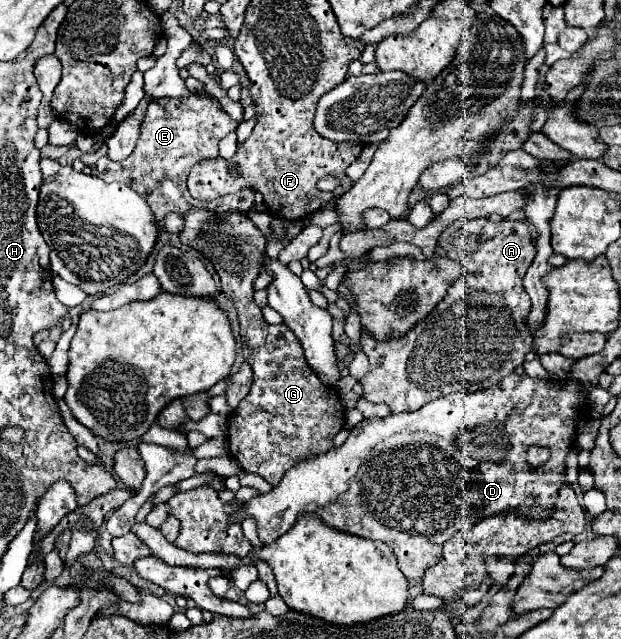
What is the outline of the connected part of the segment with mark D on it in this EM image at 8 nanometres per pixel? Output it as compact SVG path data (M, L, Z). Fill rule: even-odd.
M509 374L505 376L505 380L501 380L501 384L495 384L487 390L479 390L479 392L455 392L443 398L437 398L429 404L425 404L423 408L419 408L417 412L405 412L405 414L389 414L385 418L369 418L363 420L357 426L357 434L355 430L349 434L349 438L345 440L343 446L331 448L329 452L315 456L313 460L305 460L305 464L297 464L293 466L289 472L285 472L285 476L281 478L281 482L271 488L267 494L257 494L255 498L251 498L247 504L241 504L239 510L235 514L231 514L231 522L241 524L245 518L253 518L257 522L257 532L263 544L273 544L277 538L281 538L295 522L301 514L317 514L327 526L339 530L339 532L347 532L353 536L361 536L361 538L369 538L369 540L381 540L385 542L393 554L397 556L397 566L399 570L405 574L407 580L419 580L423 578L425 570L431 568L433 564L437 564L441 560L441 548L443 544L461 530L469 530L469 526L475 526L477 522L481 522L487 516L493 514L527 514L529 518L533 516L535 520L545 520L551 514L551 506L557 498L557 492L563 484L565 478L565 456L569 452L569 448L575 442L575 430L579 420L583 418L583 414L587 414L587 406L577 398L579 386L575 382L547 382L547 380L539 380L539 378L531 378L531 376L517 376L517 374ZM529 446L547 446L551 450L551 460L541 466L541 468L531 468L525 462L525 452ZM449 458L457 460L459 466L449 466Z

